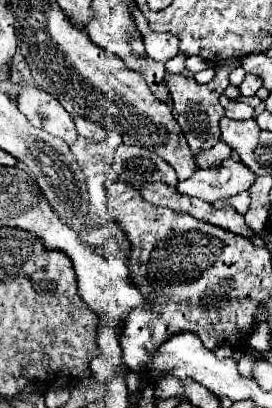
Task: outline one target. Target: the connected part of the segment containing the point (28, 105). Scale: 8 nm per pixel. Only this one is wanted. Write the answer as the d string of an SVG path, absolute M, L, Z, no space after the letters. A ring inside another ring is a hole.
M22 81L16 103L34 127L40 127L50 135L64 139L68 145L78 137L72 117L64 111L56 97L42 91L40 87Z

